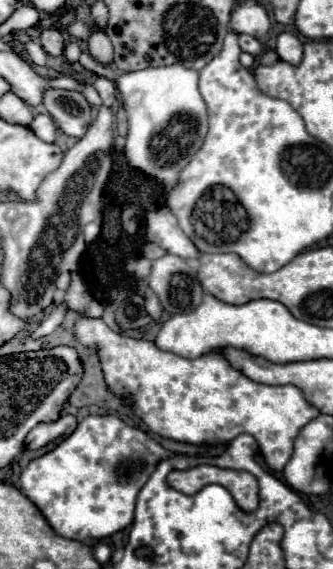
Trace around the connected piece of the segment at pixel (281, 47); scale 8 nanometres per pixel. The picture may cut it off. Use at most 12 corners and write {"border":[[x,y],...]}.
{"border":[[292,32],[276,38],[276,54],[298,64],[302,60],[302,42]]}

